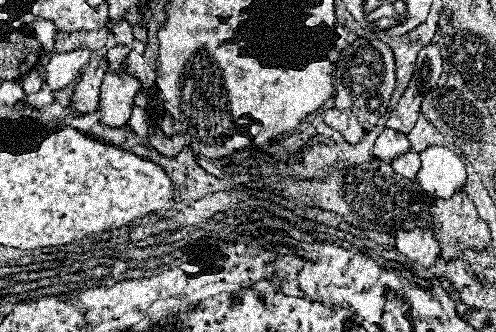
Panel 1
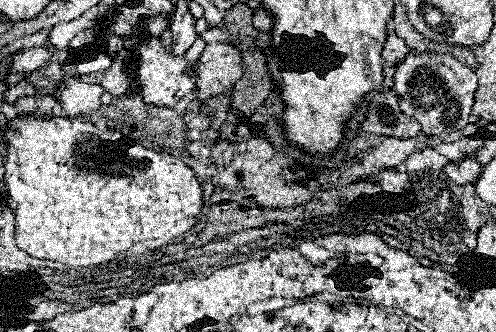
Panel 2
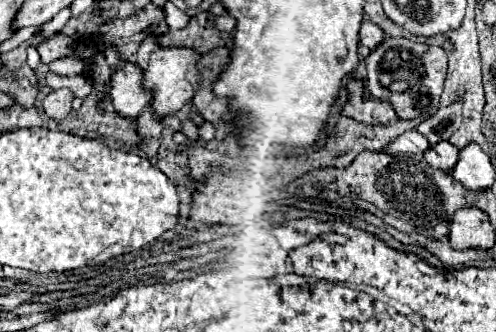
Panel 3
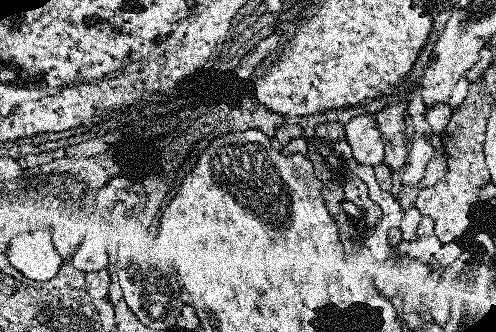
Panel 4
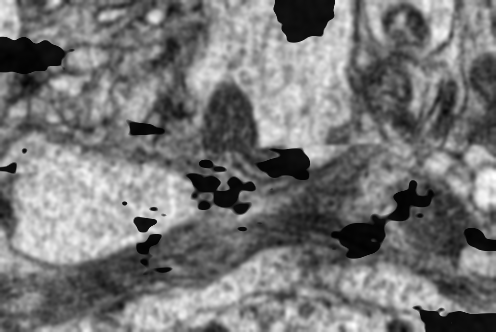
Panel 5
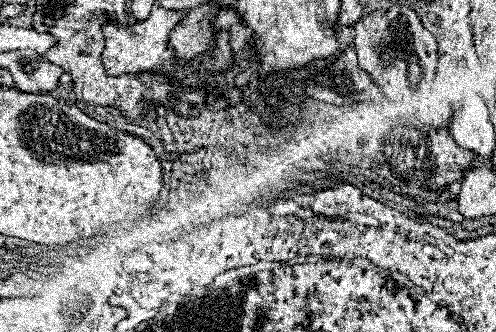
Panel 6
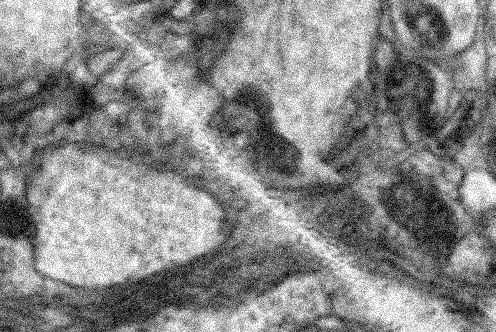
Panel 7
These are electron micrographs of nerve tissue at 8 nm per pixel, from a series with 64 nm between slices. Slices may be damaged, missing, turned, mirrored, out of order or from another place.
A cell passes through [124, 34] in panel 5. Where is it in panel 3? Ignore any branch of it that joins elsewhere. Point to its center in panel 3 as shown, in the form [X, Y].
[173, 74]

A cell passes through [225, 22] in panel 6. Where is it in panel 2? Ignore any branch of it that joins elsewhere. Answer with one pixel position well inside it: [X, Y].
[237, 28]

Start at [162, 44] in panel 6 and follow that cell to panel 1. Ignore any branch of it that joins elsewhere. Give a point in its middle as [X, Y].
[86, 95]

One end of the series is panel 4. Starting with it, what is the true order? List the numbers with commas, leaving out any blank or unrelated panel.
4, 1, 5, 7, 3, 2, 6

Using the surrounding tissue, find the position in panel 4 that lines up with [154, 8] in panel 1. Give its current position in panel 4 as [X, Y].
[348, 244]

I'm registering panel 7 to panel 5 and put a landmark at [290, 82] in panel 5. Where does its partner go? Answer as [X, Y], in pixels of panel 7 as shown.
[312, 82]

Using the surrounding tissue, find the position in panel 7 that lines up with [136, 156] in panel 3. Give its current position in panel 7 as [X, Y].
[181, 173]

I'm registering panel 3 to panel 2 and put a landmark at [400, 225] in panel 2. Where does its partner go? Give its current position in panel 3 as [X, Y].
[375, 203]

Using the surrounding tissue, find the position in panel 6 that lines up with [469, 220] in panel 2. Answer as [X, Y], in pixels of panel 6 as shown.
[451, 177]

